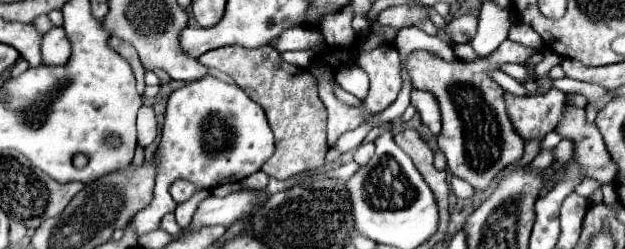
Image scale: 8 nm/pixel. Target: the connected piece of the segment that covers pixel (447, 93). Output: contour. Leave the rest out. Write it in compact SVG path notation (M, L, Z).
M505 40L491 56L477 62L445 62L439 56L431 56L425 50L409 54L409 78L413 88L433 92L441 106L443 130L437 136L439 148L447 156L449 172L457 178L469 182L477 192L487 190L499 172L507 166L513 166L523 156L523 140L515 134L509 116L505 112L503 88L489 78L489 70L497 70L501 64L525 64L533 54L531 48Z

